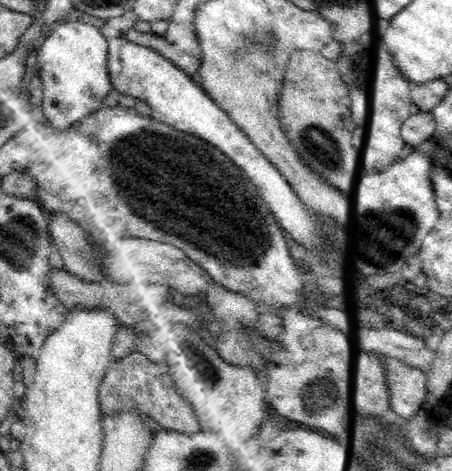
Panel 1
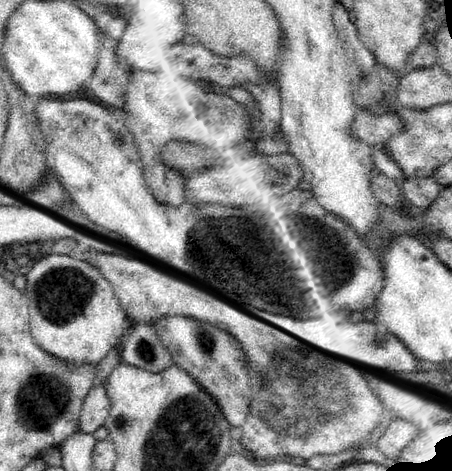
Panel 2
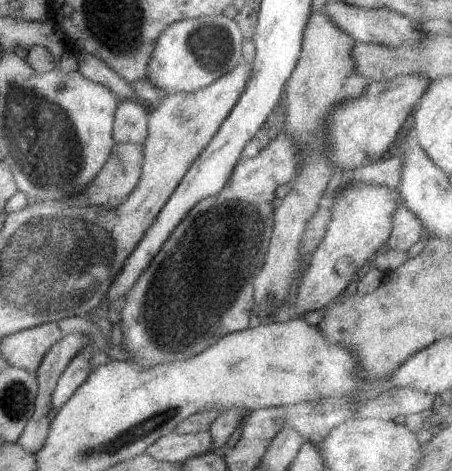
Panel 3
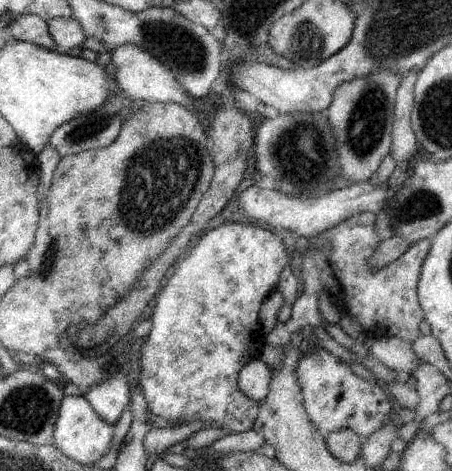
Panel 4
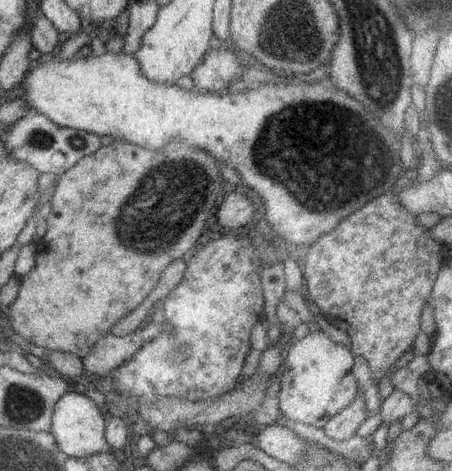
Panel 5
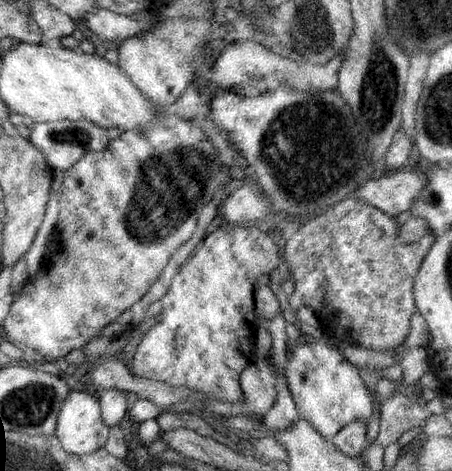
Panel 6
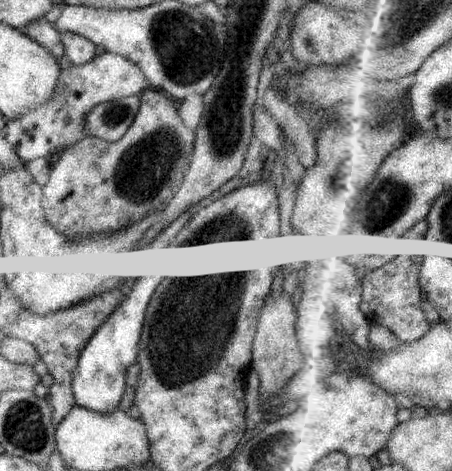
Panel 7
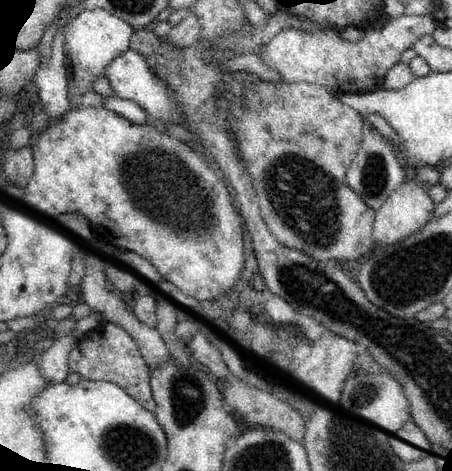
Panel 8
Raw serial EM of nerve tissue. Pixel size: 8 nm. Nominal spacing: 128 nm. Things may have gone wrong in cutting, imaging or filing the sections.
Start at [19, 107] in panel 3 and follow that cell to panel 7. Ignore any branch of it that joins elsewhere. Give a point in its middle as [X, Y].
[58, 123]

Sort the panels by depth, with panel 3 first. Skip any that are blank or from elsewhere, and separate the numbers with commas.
3, 2, 1, 7, 8, 4, 6, 5

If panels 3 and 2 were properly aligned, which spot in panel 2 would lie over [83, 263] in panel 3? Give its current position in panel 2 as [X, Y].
[296, 365]

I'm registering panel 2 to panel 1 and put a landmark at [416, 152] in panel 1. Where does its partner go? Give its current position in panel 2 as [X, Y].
[81, 394]

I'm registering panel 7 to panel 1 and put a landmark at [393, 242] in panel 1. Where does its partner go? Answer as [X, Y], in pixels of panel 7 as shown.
[200, 37]

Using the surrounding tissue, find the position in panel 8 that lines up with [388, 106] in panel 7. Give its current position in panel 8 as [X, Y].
[279, 407]

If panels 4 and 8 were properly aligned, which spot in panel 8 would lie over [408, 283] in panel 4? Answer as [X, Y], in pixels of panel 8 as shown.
[118, 377]

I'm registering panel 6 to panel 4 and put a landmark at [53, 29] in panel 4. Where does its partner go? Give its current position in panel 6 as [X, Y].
[48, 24]

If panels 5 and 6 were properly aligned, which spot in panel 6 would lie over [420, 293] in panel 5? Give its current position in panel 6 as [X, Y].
[408, 288]

